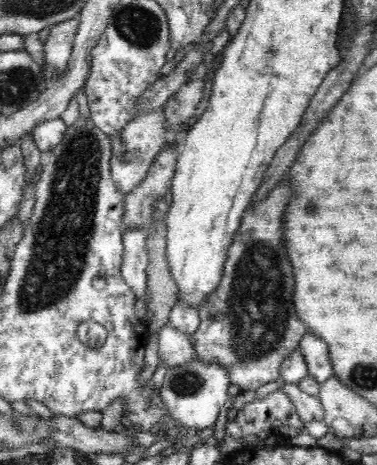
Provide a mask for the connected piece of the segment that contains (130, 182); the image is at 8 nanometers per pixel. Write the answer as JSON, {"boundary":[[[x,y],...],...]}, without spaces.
{"boundary":[[[156,110],[152,114],[140,116],[130,120],[120,134],[110,136],[112,142],[112,156],[110,156],[110,170],[112,170],[112,180],[116,182],[116,188],[122,194],[132,192],[148,174],[154,158],[160,154],[160,150],[164,148],[164,144],[170,140],[168,132],[166,132],[166,120],[162,110]]]}

